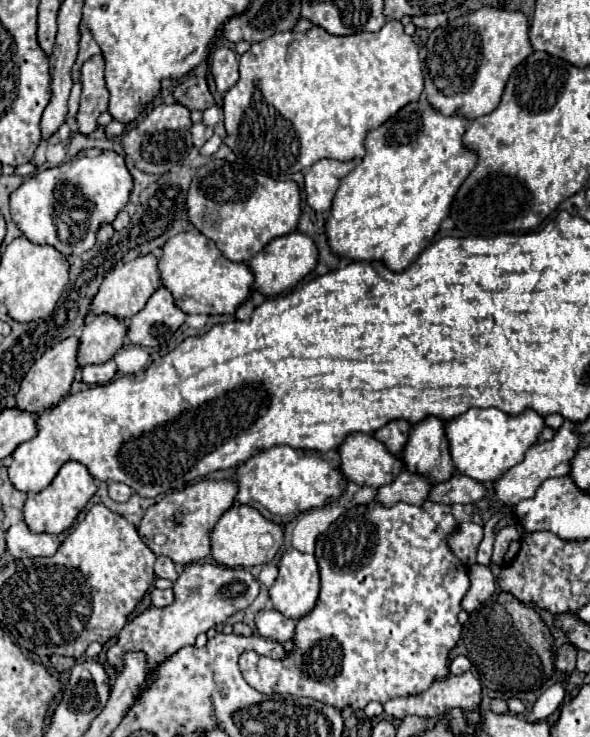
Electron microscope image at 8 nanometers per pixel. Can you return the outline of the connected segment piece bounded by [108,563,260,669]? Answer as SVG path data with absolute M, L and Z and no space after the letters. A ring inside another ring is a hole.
M188 565L180 577L174 581L174 603L166 609L150 607L138 617L134 617L118 637L118 643L108 649L108 661L120 669L122 667L122 655L126 651L144 651L148 655L148 669L156 667L160 661L166 657L174 655L178 649L186 645L194 645L196 637L200 633L206 633L208 629L222 625L228 617L230 611L238 611L244 605L250 605L260 593L258 581L252 577L250 571L246 569L228 569L220 565ZM228 599L230 599L230 609L228 609Z

